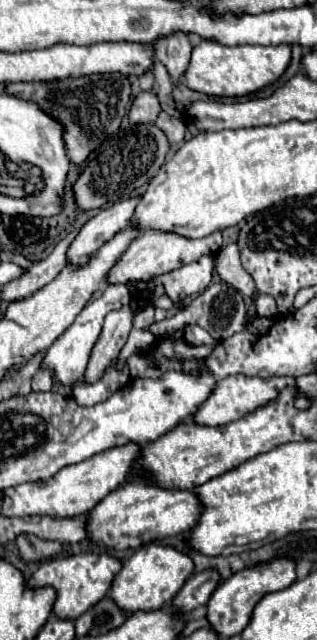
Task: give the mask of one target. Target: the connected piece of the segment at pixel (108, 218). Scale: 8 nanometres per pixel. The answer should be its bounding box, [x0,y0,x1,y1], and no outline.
[67,199,139,263]

